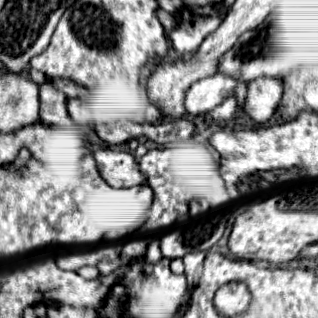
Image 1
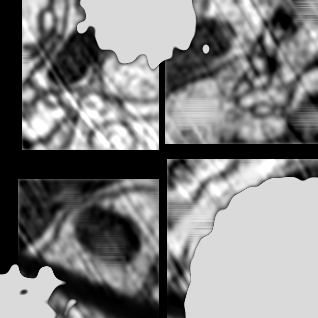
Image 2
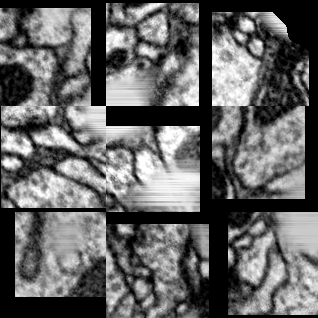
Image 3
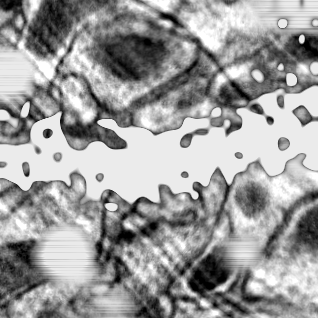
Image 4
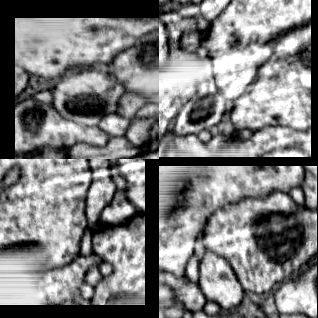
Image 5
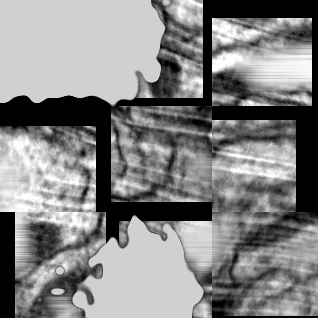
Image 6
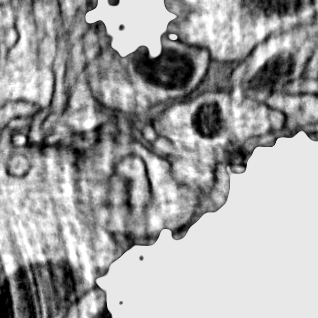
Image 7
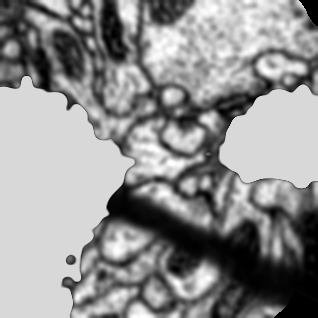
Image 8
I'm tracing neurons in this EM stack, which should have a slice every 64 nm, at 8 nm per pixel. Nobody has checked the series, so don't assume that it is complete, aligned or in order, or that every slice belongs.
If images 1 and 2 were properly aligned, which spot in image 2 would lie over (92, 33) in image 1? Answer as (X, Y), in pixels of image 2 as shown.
(99, 238)

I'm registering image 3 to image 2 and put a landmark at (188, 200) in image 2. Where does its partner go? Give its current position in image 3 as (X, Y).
(63, 38)

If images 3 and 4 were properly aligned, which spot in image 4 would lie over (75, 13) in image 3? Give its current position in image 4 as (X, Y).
(235, 32)

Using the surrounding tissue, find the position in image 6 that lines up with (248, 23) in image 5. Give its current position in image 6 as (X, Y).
(231, 183)

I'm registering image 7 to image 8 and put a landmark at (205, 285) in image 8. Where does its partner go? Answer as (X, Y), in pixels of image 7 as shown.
(296, 29)

